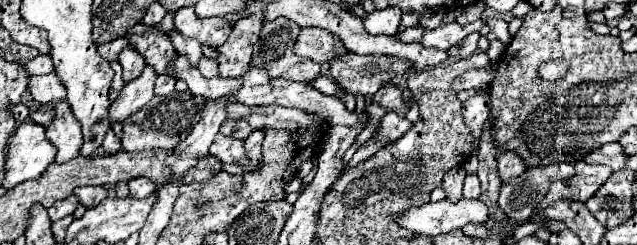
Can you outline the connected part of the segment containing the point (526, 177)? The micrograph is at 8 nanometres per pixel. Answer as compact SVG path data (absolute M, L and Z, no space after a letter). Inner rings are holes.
M558 163L538 169L528 169L522 177L514 177L500 189L498 205L508 217L518 217L518 221L528 221L536 211L538 203L546 197L550 185L560 179L570 179L574 175L574 165Z

